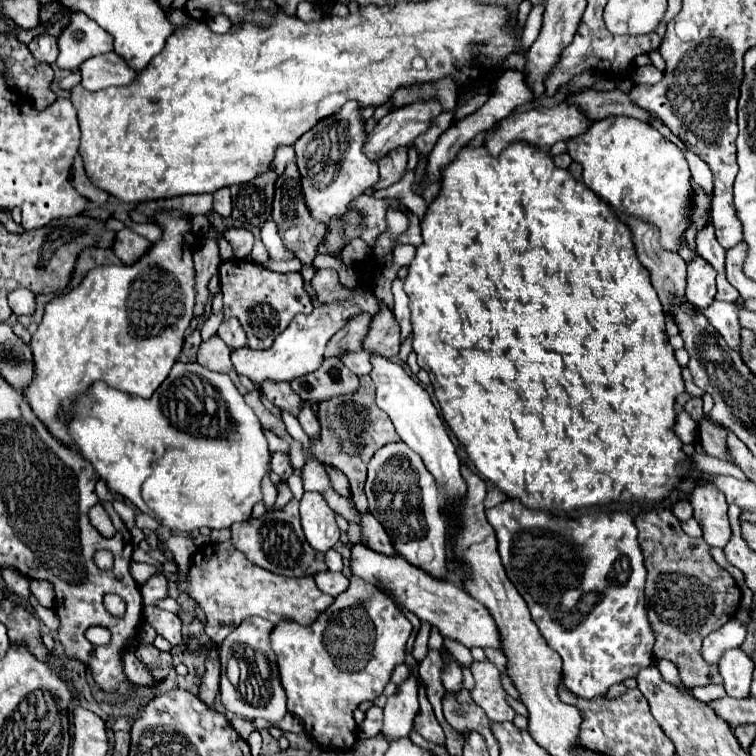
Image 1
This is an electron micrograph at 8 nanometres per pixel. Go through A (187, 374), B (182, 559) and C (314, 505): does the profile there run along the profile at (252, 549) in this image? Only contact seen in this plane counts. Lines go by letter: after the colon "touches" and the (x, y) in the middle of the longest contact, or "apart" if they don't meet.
A: touches (240, 521)
B: apart
C: touches (307, 540)

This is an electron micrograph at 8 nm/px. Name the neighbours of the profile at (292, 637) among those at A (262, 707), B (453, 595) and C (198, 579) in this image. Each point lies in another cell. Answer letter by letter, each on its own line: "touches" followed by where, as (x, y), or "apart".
A: touches (278, 668)
B: touches (358, 576)
C: touches (308, 624)

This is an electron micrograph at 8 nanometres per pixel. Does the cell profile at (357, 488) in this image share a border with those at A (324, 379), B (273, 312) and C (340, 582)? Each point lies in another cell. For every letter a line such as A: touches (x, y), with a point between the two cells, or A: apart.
A: touches (343, 393)
B: apart
C: apart

